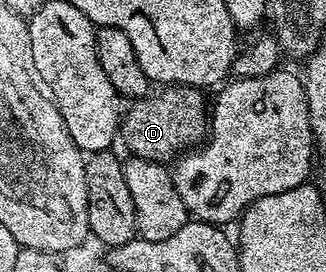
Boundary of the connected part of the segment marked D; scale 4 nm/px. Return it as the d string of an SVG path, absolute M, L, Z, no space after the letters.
M171 85L133 101L121 121L120 138L128 152L147 160L168 162L197 147L208 132L205 93L188 85Z

